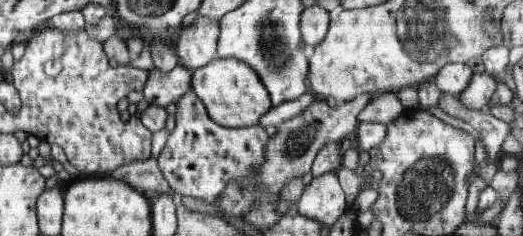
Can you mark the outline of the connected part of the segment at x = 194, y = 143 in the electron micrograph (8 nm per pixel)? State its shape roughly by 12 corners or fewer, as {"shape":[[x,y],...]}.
{"shape":[[193,90],[157,157],[173,194],[261,187],[271,137],[217,125]]}

